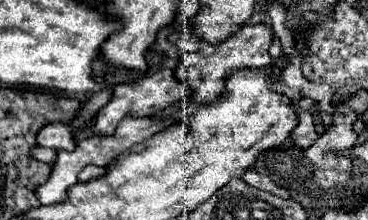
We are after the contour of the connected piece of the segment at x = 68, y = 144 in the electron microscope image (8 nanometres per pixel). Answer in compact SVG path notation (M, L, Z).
M62 123L46 125L42 133L38 133L38 145L40 147L50 147L54 151L74 151L76 141L72 137L72 129Z

